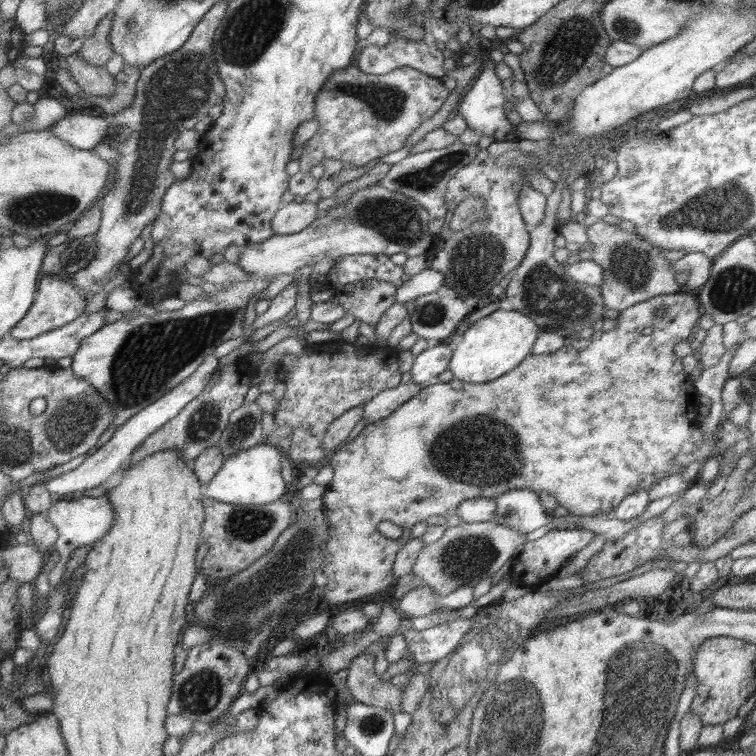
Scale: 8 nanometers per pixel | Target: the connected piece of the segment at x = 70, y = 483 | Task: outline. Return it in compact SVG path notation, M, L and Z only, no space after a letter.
M213 355L206 356L193 373L188 378L185 378L180 385L171 391L167 391L161 398L154 400L149 406L145 406L145 408L130 416L120 427L116 427L107 442L100 446L93 454L88 455L75 469L63 472L57 477L44 481L43 483L47 487L47 491L57 495L70 494L70 492L77 492L77 490L84 491L87 488L104 485L105 480L113 472L124 470L125 460L127 460L133 448L137 444L141 444L141 441L145 440L145 437L149 436L149 433L165 424L171 417L175 417L189 400L205 389L205 385L210 382L212 374L216 370L217 360Z

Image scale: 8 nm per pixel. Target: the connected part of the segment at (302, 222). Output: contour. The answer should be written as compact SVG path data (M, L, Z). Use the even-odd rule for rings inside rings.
M291 201L277 209L271 219L272 232L275 235L291 235L304 230L315 218L317 202Z

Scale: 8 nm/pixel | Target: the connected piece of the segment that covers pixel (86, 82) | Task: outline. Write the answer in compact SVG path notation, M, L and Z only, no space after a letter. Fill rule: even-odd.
M75 54L65 57L65 60L73 80L85 95L108 98L113 93L115 82L104 66L89 65Z

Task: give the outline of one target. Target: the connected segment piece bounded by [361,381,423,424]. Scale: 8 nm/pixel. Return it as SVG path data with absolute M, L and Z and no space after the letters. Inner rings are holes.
M409 381L408 384L398 384L394 388L381 391L361 406L363 408L363 420L369 424L379 420L379 418L385 418L403 402L416 395L421 388L423 387Z

